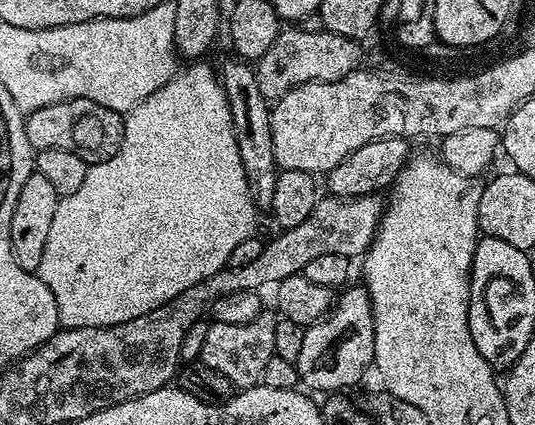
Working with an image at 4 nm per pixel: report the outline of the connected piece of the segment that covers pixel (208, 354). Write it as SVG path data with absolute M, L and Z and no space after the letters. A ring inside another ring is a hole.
M263 311L256 319L252 319L252 323L237 325L214 321L207 324L200 361L224 375L234 385L235 390L250 389L259 384L268 359L275 357L276 317L273 312L271 313Z

